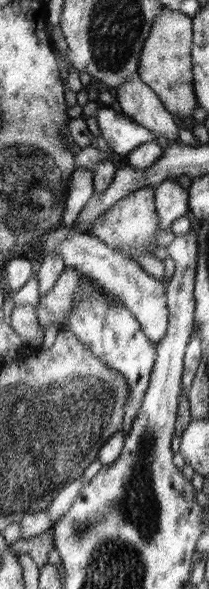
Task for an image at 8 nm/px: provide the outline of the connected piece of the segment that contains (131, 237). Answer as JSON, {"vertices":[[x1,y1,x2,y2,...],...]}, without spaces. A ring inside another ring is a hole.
{"vertices":[[154,185,144,186,138,188,135,192,130,192,117,201,106,213,102,213,99,217,96,217,96,221,84,230,86,234,92,234,98,237,100,242,104,242,106,246,120,252,122,256,126,258,132,258,134,262,138,262,136,259,136,250,140,246,144,246,146,252,152,253,153,249,150,249,150,237,156,235,156,221,160,221,160,217,156,217,156,201,154,201]]}

